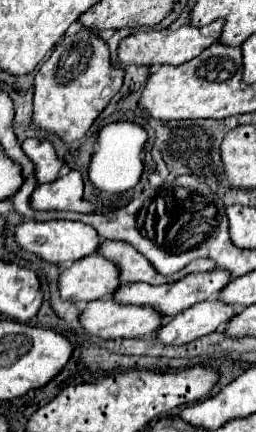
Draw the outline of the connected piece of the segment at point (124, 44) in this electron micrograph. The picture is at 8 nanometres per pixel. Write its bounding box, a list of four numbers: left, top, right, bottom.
[118,20,224,66]

